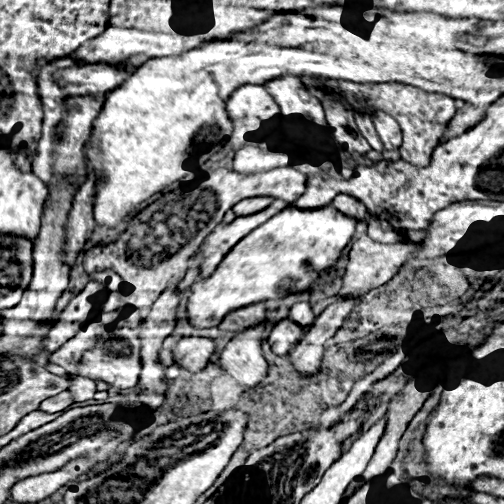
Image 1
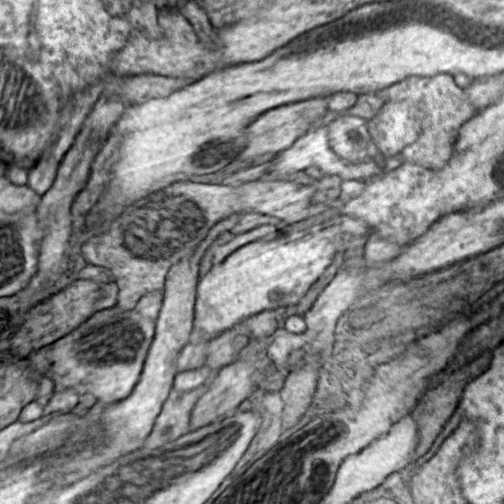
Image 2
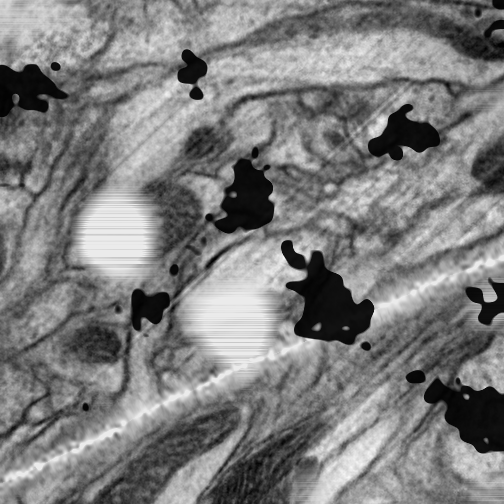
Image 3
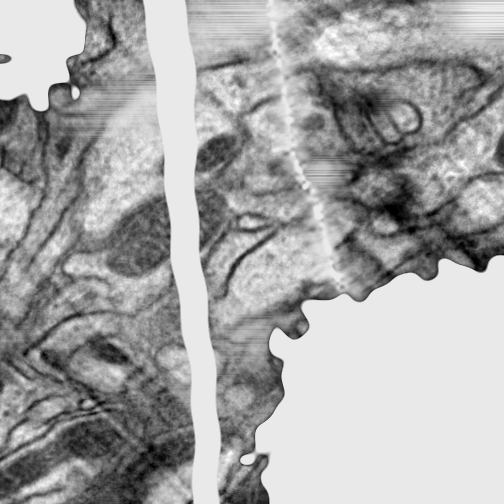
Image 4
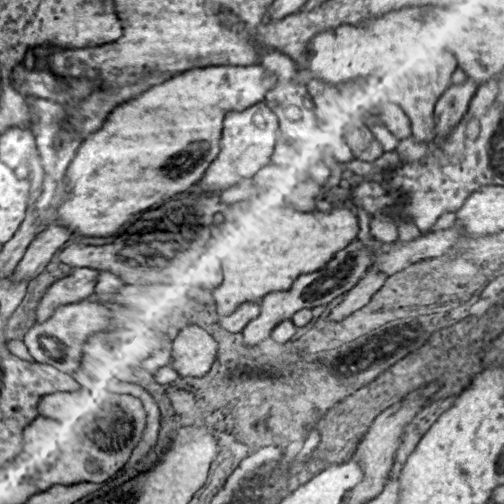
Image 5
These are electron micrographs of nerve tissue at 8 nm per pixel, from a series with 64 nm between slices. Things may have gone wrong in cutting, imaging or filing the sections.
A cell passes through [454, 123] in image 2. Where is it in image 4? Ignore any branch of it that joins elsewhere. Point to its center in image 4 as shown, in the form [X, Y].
[437, 88]

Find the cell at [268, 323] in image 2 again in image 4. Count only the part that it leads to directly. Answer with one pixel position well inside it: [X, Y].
[249, 330]

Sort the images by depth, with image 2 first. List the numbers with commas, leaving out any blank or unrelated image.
2, 3, 1, 4, 5

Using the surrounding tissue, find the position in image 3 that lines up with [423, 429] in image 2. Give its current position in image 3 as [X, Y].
[414, 409]

